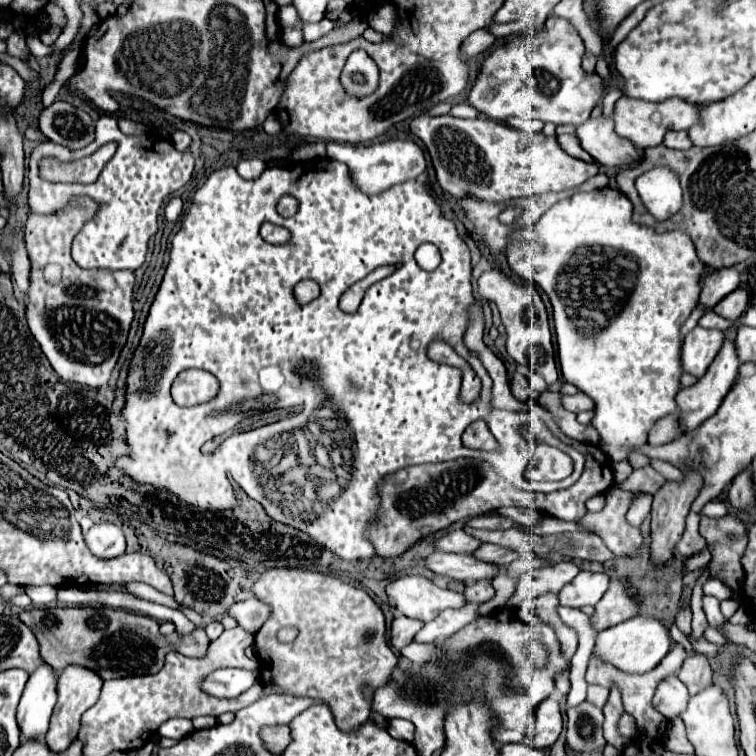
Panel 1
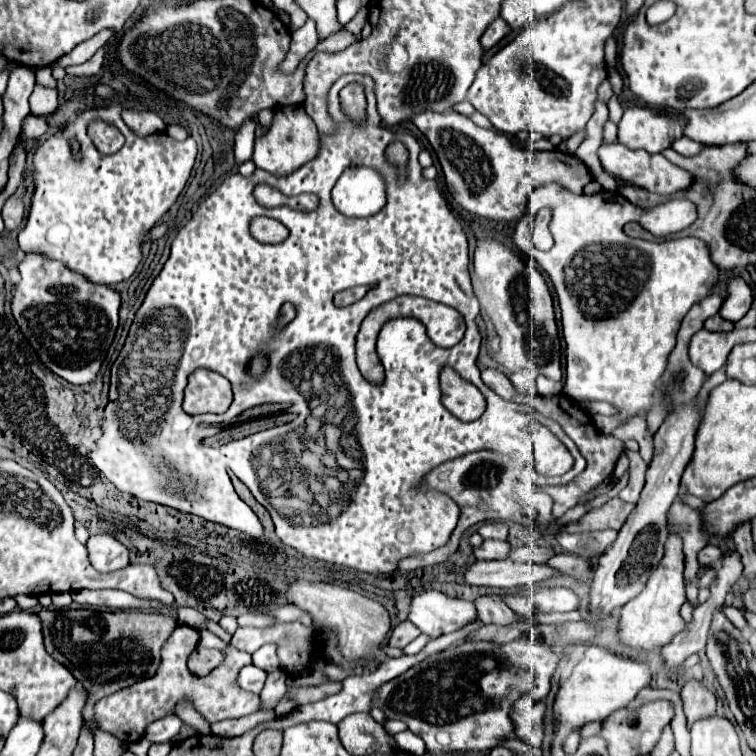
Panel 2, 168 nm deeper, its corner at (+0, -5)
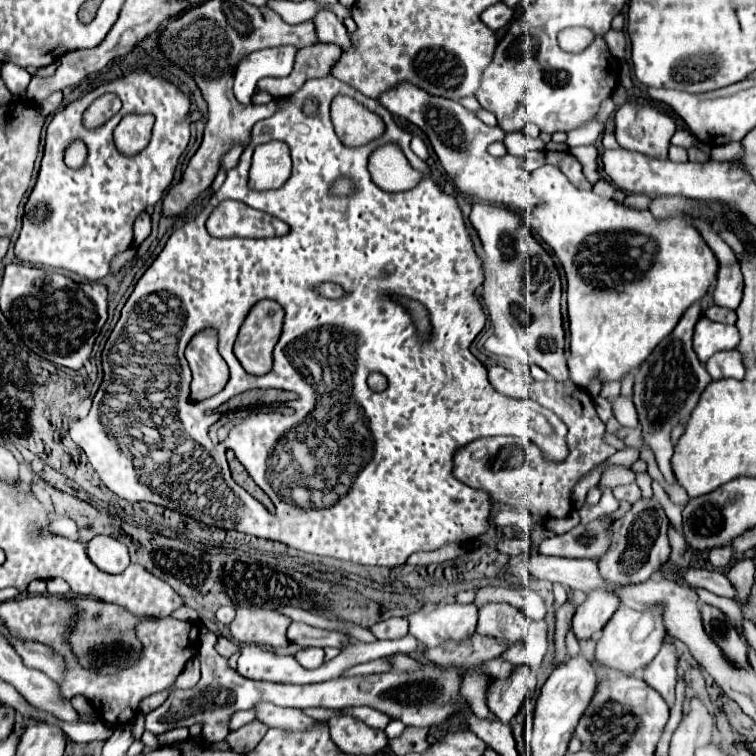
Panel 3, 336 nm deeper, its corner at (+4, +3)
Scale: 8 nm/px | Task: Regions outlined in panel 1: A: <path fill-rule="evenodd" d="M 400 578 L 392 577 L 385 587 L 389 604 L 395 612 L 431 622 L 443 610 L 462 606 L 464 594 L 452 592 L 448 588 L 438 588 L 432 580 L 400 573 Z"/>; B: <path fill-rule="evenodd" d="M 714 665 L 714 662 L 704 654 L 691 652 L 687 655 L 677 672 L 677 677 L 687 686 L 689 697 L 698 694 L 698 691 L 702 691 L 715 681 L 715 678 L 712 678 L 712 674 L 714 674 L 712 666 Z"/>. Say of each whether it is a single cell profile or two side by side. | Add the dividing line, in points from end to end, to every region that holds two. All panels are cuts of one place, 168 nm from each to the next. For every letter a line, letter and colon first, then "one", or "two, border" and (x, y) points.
A: one
B: one

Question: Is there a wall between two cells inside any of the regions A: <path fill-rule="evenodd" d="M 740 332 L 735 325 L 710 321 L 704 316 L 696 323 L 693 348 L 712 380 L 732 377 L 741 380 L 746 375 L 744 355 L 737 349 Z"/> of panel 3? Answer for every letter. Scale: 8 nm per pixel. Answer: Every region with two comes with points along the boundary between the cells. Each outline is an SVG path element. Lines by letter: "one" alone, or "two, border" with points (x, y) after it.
A: two, border (736, 349), (720, 350), (705, 364)

